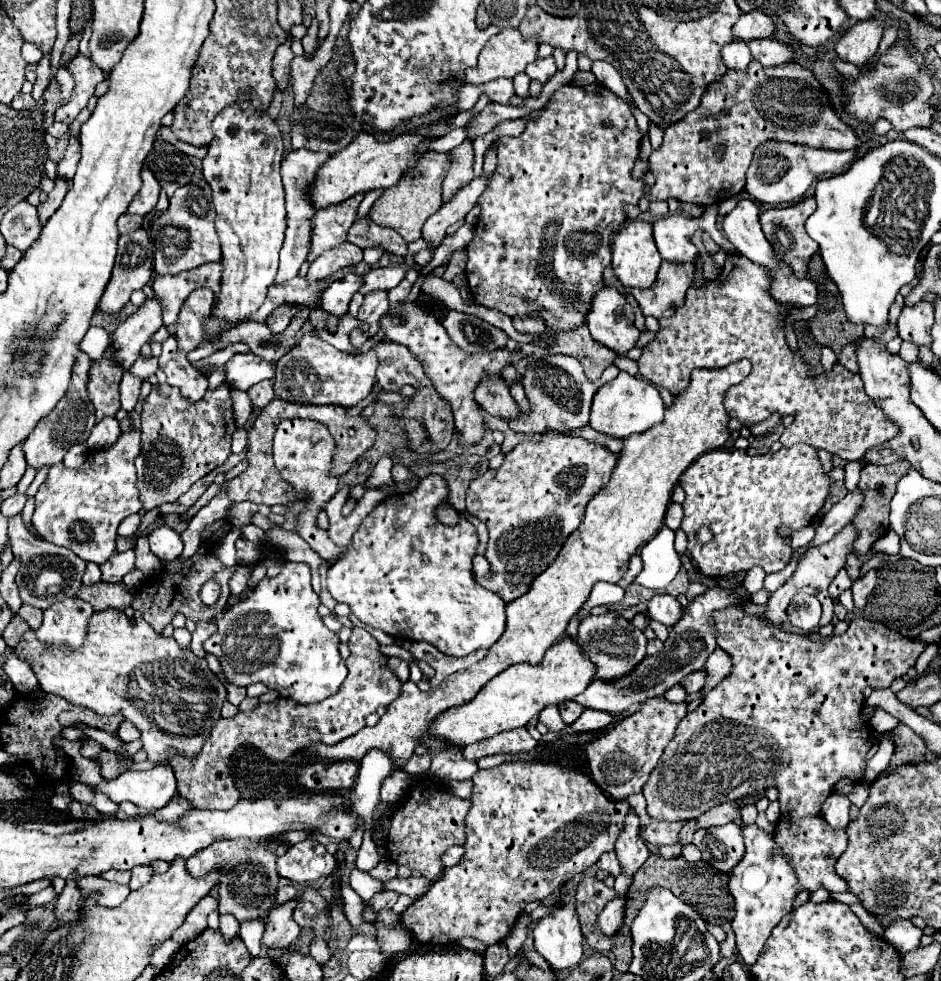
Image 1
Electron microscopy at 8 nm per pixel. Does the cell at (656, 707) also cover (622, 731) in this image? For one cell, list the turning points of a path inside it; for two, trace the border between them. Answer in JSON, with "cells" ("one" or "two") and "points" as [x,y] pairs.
{"cells":"one","points":[[634,734],[622,733]]}

